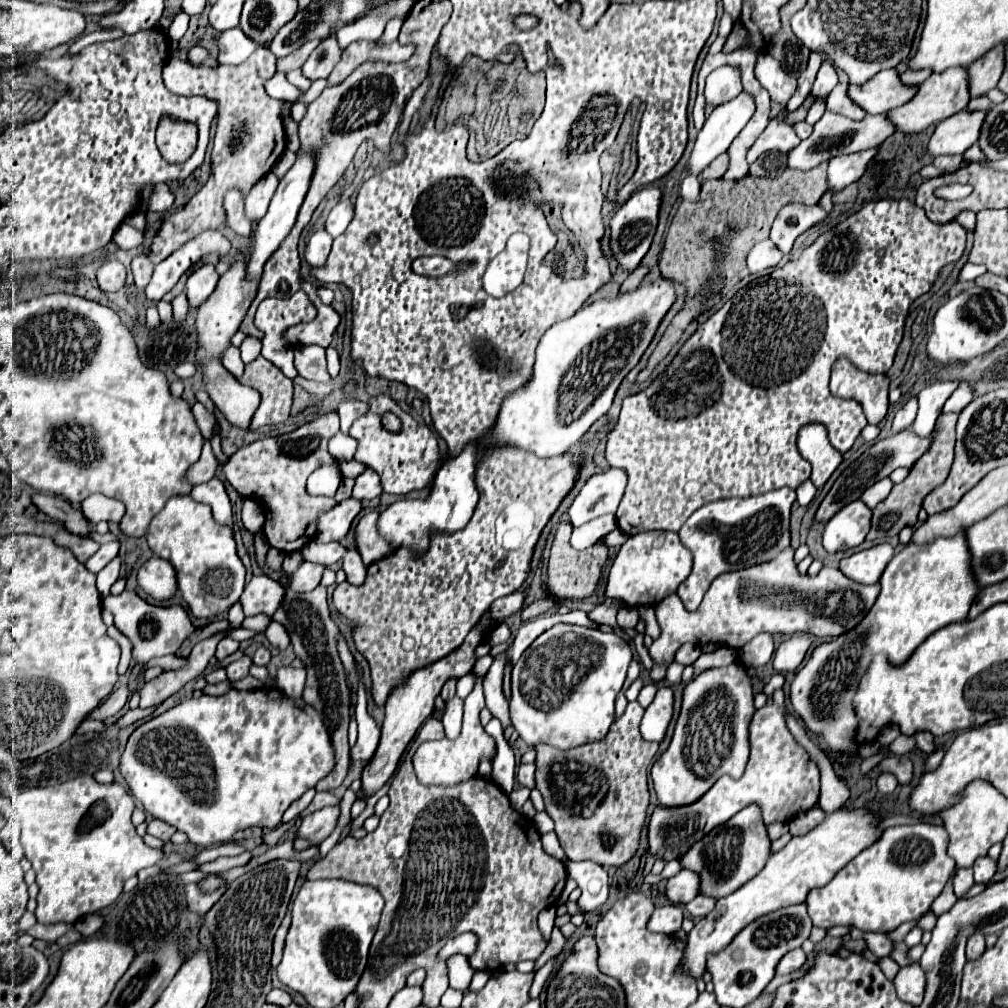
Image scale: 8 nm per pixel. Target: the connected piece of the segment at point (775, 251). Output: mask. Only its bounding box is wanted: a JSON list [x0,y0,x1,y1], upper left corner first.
[748,239,782,273]

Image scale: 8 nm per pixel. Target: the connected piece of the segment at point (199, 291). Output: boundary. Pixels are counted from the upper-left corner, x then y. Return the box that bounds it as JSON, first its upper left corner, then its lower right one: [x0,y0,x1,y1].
[186,265,218,309]

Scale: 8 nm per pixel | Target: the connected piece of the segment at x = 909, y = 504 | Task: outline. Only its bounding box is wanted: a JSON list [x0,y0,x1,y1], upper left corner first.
[868,415,956,539]

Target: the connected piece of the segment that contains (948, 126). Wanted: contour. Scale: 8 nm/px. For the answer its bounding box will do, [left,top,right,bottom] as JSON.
[928,111,986,155]

